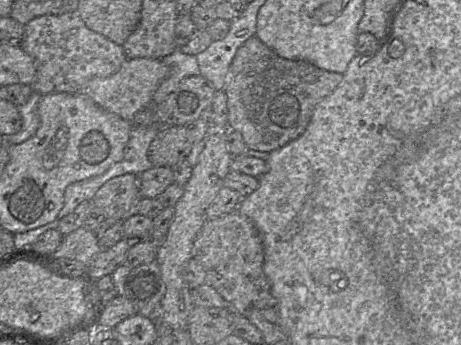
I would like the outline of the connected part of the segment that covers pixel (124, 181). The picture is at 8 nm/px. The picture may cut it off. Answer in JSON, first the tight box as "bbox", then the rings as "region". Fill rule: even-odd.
{"bbox":[92,174,141,221],"region":[[[124,174],[103,184],[92,202],[106,218],[124,221],[137,213],[141,199],[139,177],[134,174]]]}

